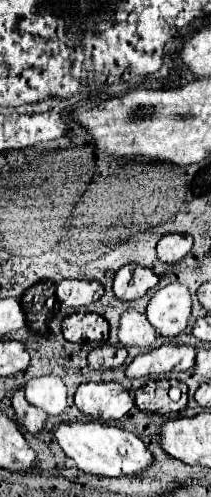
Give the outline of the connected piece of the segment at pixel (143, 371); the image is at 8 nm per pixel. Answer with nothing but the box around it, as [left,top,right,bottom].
[127,345,195,377]

